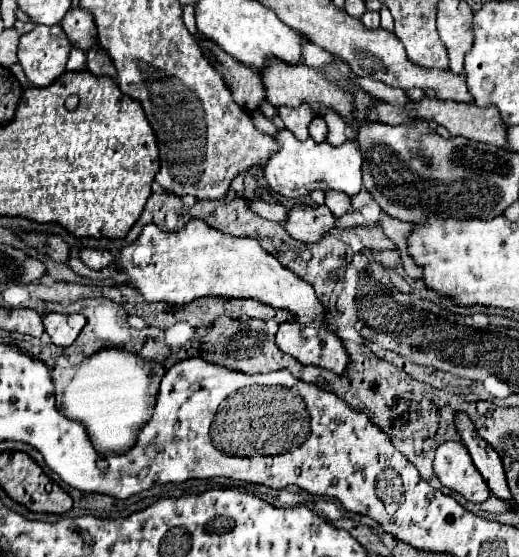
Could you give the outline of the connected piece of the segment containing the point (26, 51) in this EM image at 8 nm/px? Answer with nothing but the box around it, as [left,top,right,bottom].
[18,25,70,87]

